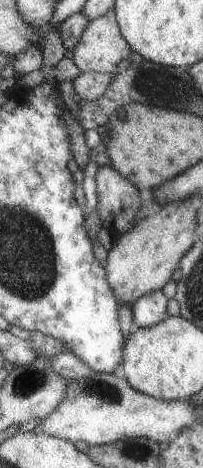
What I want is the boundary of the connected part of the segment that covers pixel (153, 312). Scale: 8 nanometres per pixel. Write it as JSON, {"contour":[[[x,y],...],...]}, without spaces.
{"contour":[[[155,290],[132,303],[132,318],[140,328],[148,328],[168,316],[168,299],[163,290]]]}

